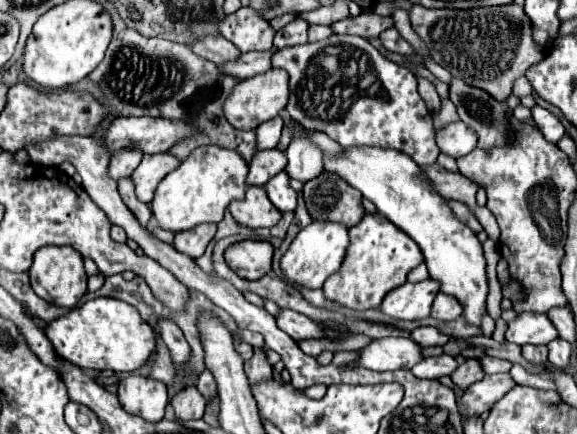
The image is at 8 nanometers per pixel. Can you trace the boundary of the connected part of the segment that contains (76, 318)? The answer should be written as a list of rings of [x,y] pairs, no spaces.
[[[115,298],[87,300],[85,304],[69,310],[67,314],[47,322],[45,336],[51,340],[55,352],[63,360],[67,360],[67,362],[71,362],[83,370],[97,370],[97,372],[101,372],[101,370],[133,372],[145,364],[145,360],[151,356],[151,352],[155,350],[155,344],[157,344],[157,334],[153,332],[153,328],[149,324],[143,322],[143,318],[135,310],[135,306],[121,302],[121,300],[115,300]]]

